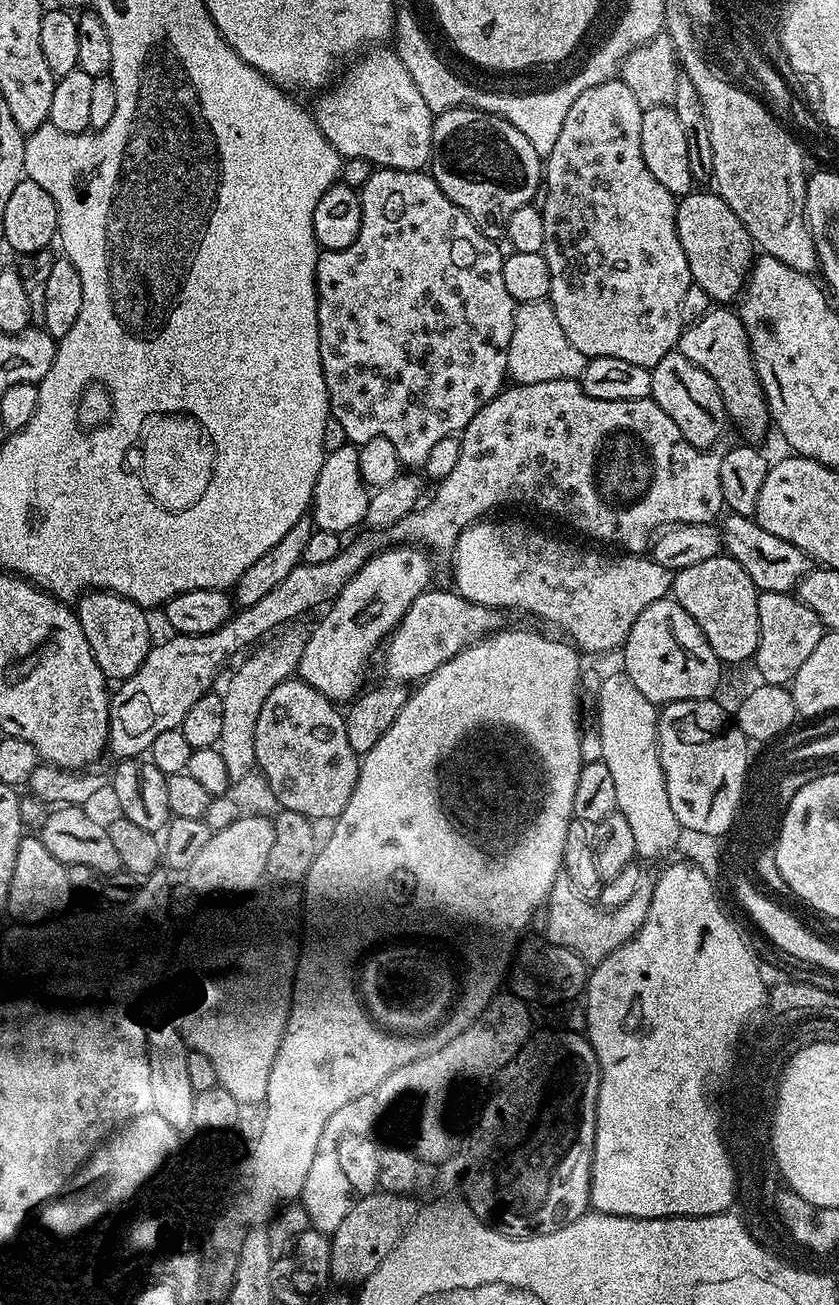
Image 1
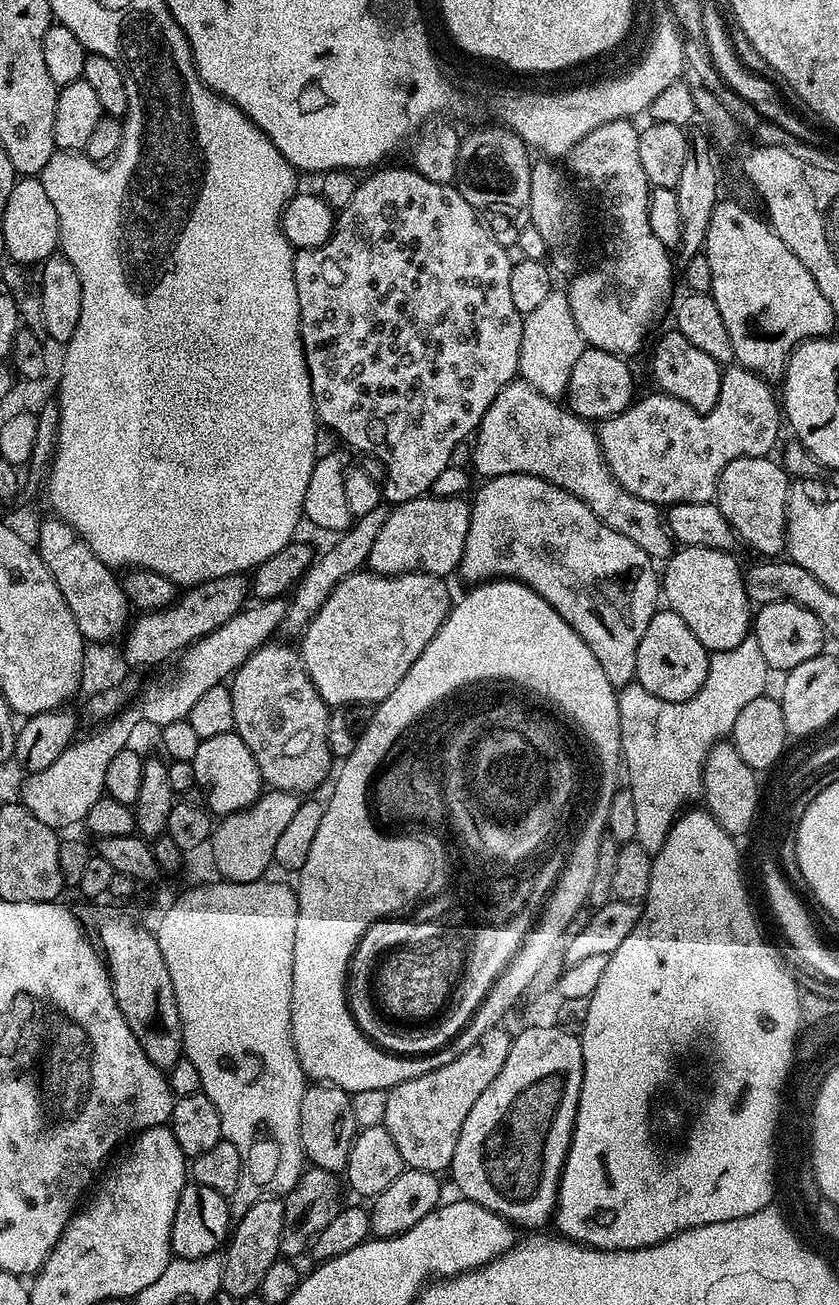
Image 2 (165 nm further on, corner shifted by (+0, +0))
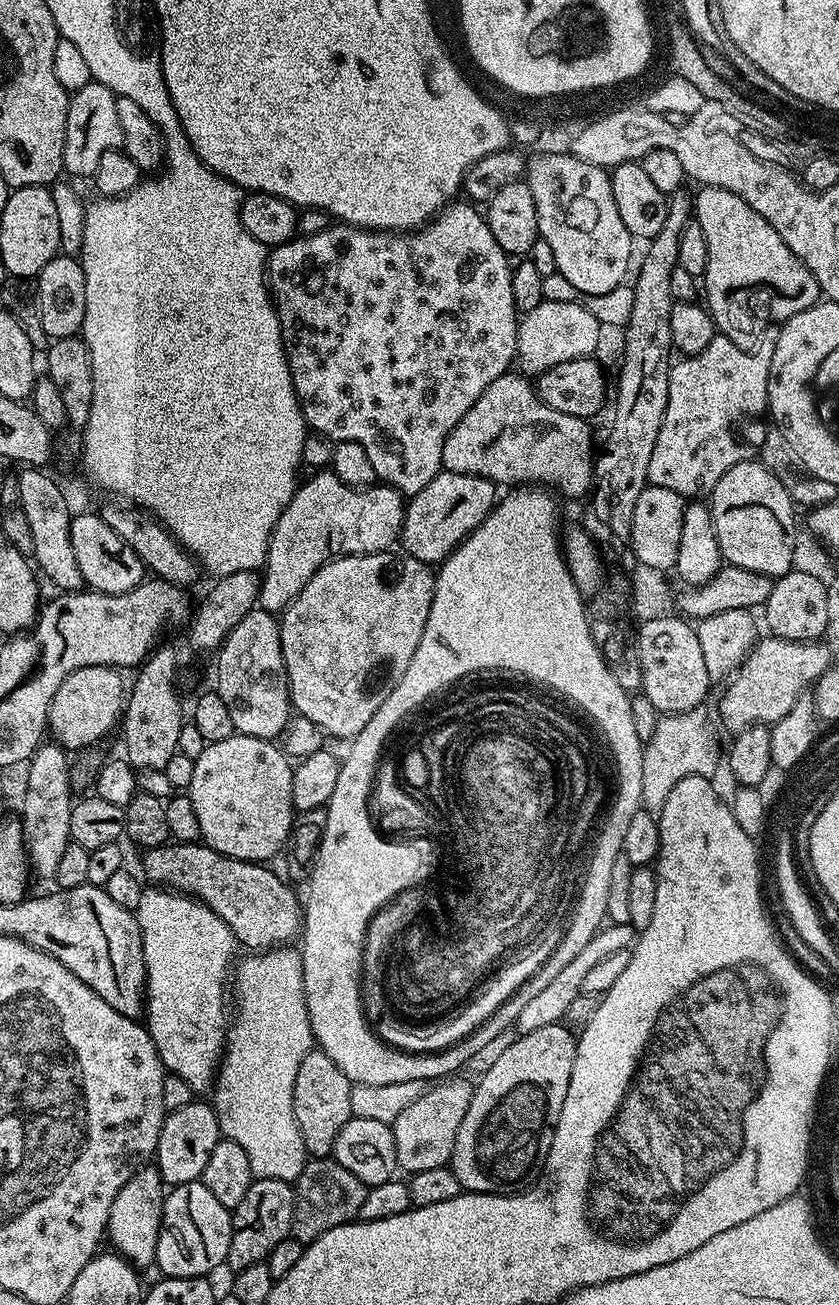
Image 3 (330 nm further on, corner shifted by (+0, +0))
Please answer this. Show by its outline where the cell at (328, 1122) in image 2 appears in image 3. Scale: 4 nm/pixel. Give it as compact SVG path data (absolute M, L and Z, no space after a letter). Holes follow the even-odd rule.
M313 1050L302 1058L302 1066L298 1066L298 1074L294 1078L294 1118L298 1122L298 1130L302 1134L304 1151L312 1158L328 1158L336 1151L336 1139L346 1126L346 1122L352 1119L350 1110L350 1094L352 1093L352 1081L338 1070L338 1066L330 1057L322 1051Z

